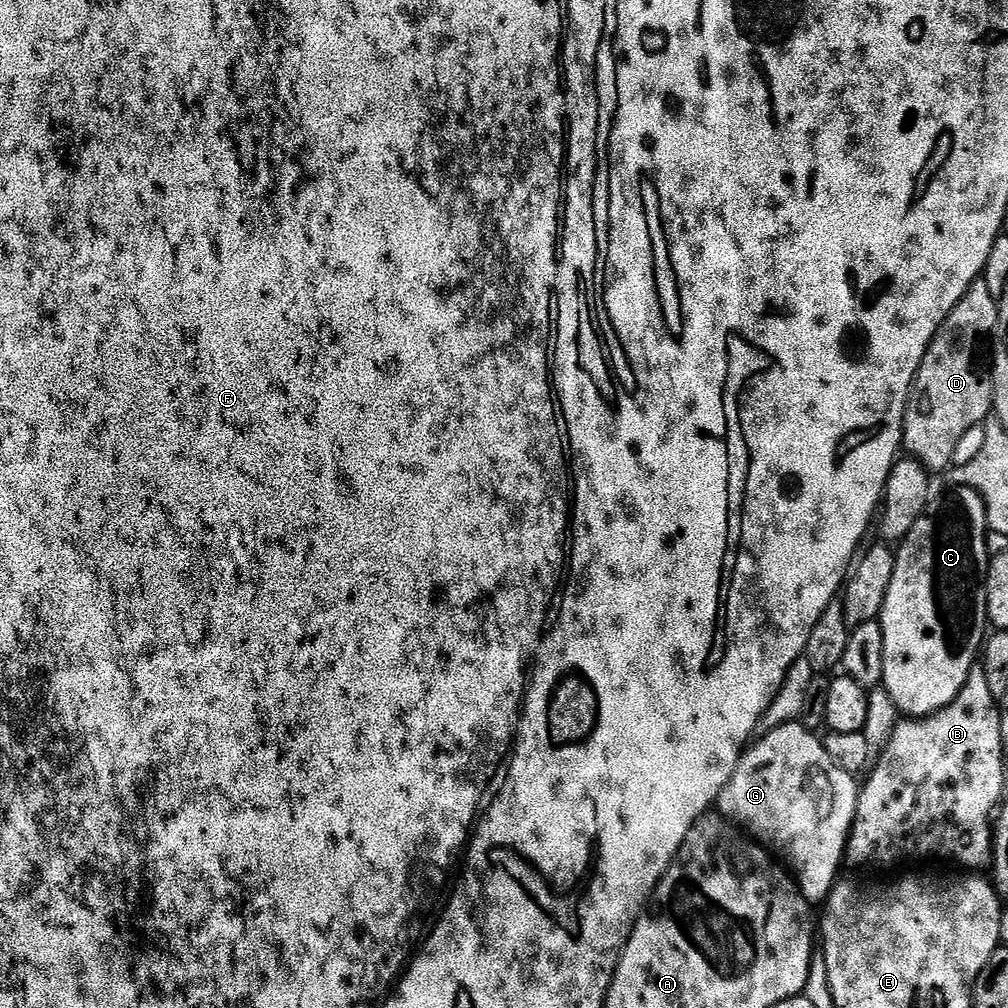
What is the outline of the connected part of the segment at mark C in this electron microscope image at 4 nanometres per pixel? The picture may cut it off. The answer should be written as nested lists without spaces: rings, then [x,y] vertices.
[[[952,486],[949,489],[940,497],[929,499],[926,511],[899,541],[890,590],[886,590],[886,602],[880,611],[879,622],[884,639],[882,686],[890,694],[897,713],[908,718],[930,716],[958,698],[968,675],[977,667],[990,628],[984,589],[984,576],[988,573],[990,559],[986,506],[973,488]]]

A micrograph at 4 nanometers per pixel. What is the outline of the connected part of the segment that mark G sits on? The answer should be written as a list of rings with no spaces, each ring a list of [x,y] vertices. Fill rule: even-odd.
[[[793,722],[778,726],[773,732],[759,737],[740,757],[734,774],[720,791],[718,812],[724,819],[746,830],[747,835],[759,841],[765,849],[771,850],[777,857],[780,855],[779,859],[787,865],[800,885],[800,893],[808,899],[809,904],[820,906],[827,900],[841,875],[840,863],[843,865],[846,860],[848,836],[852,833],[852,823],[856,817],[857,795],[857,777],[834,766],[834,758],[826,754],[823,739],[813,729]]]

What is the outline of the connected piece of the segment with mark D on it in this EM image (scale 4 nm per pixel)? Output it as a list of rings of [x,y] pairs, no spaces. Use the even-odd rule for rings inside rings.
[[[983,278],[976,280],[966,290],[964,297],[950,310],[950,314],[942,322],[936,337],[930,342],[926,354],[920,363],[916,381],[912,384],[912,393],[908,396],[908,405],[904,411],[904,443],[903,451],[911,459],[917,460],[929,473],[947,473],[957,459],[956,451],[964,440],[964,435],[971,428],[979,429],[989,419],[992,412],[992,381],[982,369],[976,365],[976,347],[984,335],[995,333],[996,323],[1000,317],[1000,306],[990,294],[990,286],[986,286]]]

